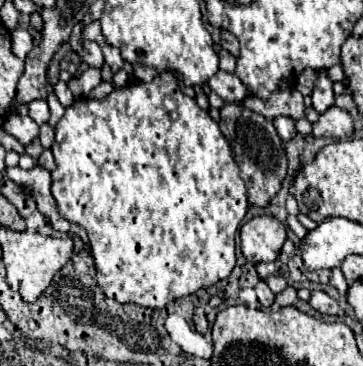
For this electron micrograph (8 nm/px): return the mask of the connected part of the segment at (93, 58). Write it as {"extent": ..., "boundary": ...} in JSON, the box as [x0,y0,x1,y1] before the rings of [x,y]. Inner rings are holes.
{"extent":[78,40,104,68],"boundary":[[[82,40],[82,50],[78,52],[78,56],[90,64],[90,66],[96,66],[100,68],[104,64],[104,56],[102,56],[102,50],[96,42],[90,42],[90,40]]]}

